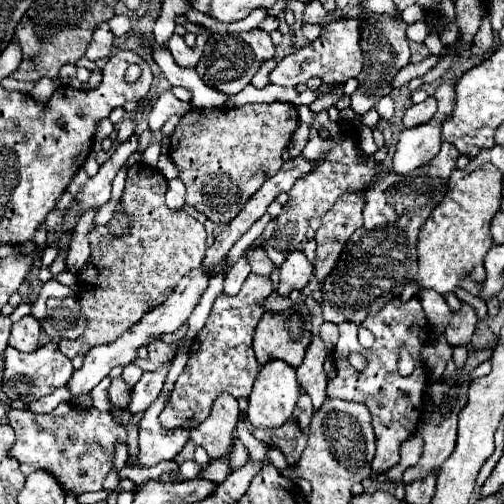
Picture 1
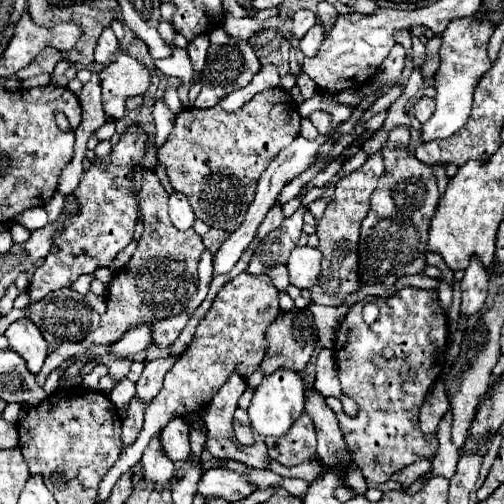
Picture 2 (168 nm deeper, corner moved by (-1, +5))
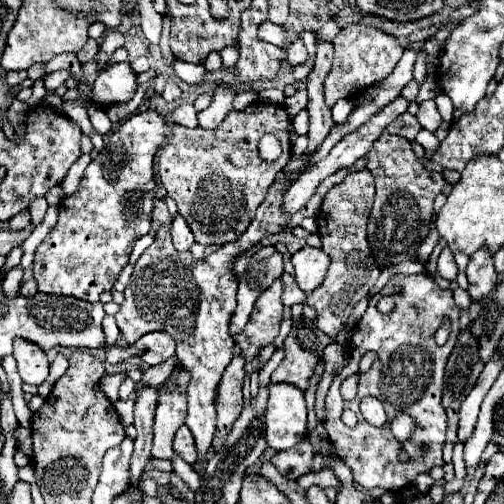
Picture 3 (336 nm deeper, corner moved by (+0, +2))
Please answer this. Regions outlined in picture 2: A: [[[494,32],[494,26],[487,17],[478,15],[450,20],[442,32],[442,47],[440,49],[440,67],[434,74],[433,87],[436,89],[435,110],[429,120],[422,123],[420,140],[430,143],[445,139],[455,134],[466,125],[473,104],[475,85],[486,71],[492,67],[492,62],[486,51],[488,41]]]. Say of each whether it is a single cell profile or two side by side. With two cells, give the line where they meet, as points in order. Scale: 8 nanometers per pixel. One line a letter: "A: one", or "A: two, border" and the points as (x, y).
A: one

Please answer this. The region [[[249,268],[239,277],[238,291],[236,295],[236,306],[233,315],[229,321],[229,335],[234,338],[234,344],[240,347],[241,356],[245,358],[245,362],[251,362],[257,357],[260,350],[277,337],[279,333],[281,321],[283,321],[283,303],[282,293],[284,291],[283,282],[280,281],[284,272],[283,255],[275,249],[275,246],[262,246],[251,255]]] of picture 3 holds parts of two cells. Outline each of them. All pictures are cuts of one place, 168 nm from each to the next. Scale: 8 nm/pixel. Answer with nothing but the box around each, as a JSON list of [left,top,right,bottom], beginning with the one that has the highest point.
[[229,246,284,338],[234,279,284,362]]

